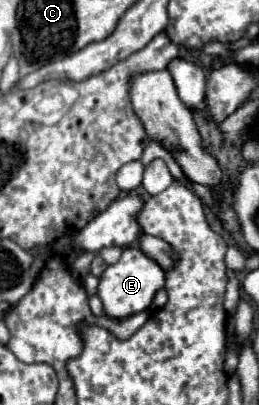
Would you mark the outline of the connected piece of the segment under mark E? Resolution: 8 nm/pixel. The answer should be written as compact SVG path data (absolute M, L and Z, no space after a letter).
M128 246L122 252L122 258L108 266L104 270L104 274L100 276L100 284L98 284L98 296L102 298L104 304L104 312L108 316L132 316L132 312L142 312L148 310L154 294L158 290L162 290L166 284L166 274L160 268L160 264L152 258L148 258L140 248L136 246Z

